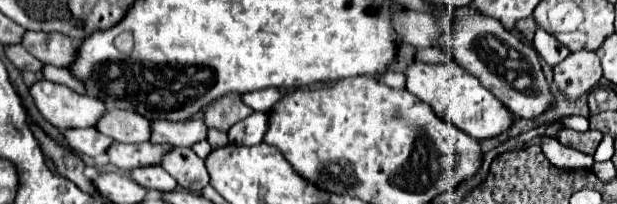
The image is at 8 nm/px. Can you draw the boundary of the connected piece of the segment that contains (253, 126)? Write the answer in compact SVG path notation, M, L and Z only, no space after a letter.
M253 113L249 119L237 123L231 133L229 141L237 145L255 145L263 141L263 135L269 129L269 115L267 113Z

